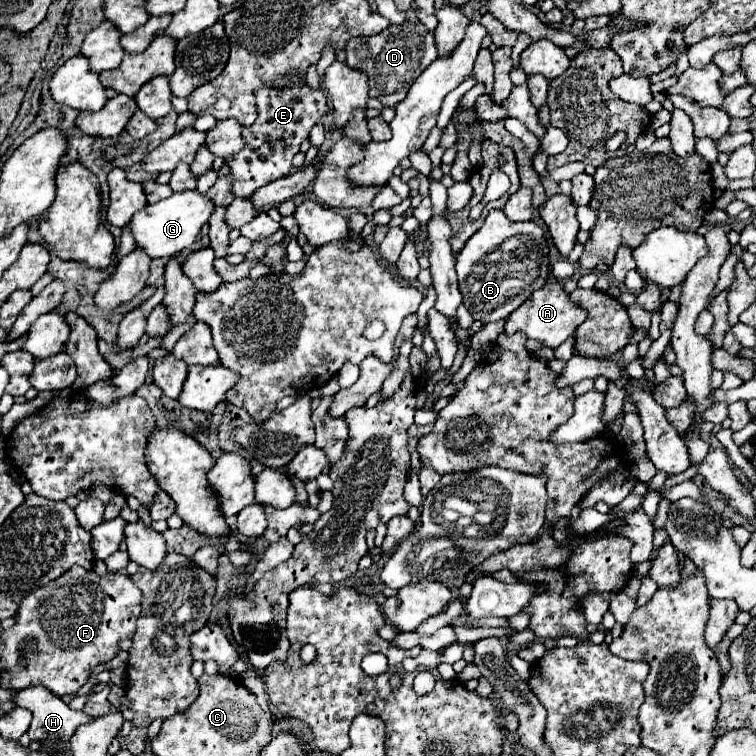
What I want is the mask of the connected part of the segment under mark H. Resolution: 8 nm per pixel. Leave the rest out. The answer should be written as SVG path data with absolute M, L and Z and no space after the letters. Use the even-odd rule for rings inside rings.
M37 685L37 687L31 687L31 689L21 689L21 691L15 693L13 701L15 701L15 705L33 711L33 721L29 725L27 735L29 735L31 741L37 741L41 745L41 751L47 751L47 753L65 755L67 749L69 749L69 741L71 741L73 733L77 731L77 727L93 721L93 717L87 715L85 711L73 711L59 695L51 693L47 687Z

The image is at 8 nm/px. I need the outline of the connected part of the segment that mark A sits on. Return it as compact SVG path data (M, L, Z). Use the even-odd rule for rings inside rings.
M551 279L543 289L537 289L515 313L511 313L511 317L507 317L505 331L507 333L523 331L529 339L537 339L547 347L555 349L575 333L575 329L585 321L585 317L587 317L585 309L571 301L569 293L563 289L563 283L559 279Z

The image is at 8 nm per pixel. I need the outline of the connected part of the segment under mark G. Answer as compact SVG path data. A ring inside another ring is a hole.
M187 189L181 193L175 191L169 199L163 199L155 205L147 205L141 211L137 211L129 227L133 231L137 247L147 249L149 257L173 257L195 243L201 227L209 221L213 211L215 203L209 197L201 195L197 189Z

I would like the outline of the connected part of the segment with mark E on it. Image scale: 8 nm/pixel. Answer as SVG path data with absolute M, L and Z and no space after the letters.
M264 85L255 91L257 121L243 129L247 145L225 159L233 177L233 193L237 197L251 197L259 187L285 177L291 173L291 161L299 153L299 145L309 137L309 131L319 123L321 115L327 111L325 95L321 89L314 90L308 85L287 85L283 89Z

